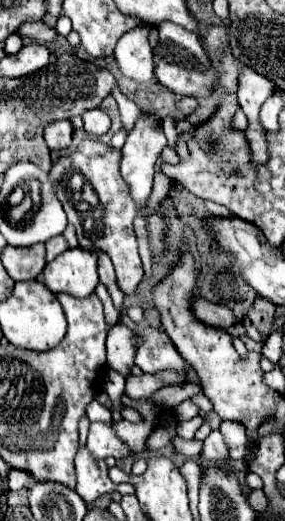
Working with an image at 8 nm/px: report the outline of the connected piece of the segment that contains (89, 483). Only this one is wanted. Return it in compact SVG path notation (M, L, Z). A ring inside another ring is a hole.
M81 447L75 457L75 471L77 471L77 493L83 497L85 503L91 503L103 493L119 491L121 495L135 493L135 487L131 483L115 485L107 475L105 461L95 461L91 453L87 453L87 447Z

